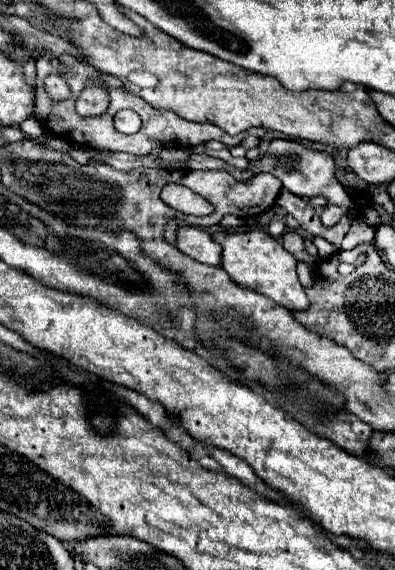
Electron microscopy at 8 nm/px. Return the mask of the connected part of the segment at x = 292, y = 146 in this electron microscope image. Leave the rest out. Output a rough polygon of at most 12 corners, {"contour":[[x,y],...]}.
{"contour":[[272,140],[252,172],[270,172],[296,196],[354,208],[334,156]]}

